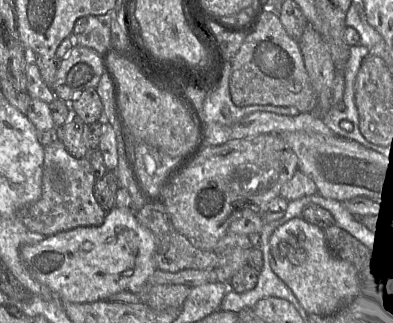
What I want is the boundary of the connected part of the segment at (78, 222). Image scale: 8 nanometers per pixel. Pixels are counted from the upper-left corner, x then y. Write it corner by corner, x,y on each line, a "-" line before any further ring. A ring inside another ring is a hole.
56,139
44,147
42,193
38,201
18,210
18,218
31,232
52,236
77,227
101,226
106,211
94,196
96,179
88,158
75,158
68,153
63,143

